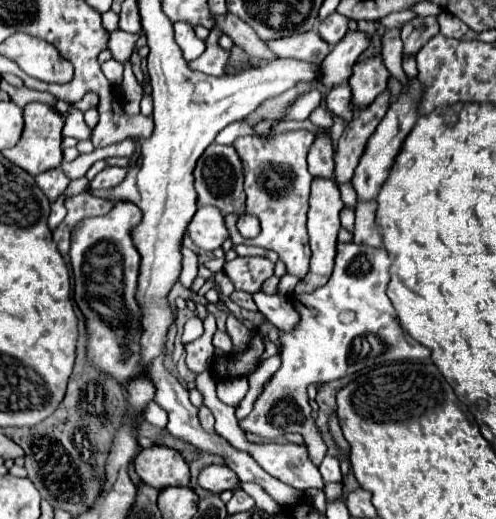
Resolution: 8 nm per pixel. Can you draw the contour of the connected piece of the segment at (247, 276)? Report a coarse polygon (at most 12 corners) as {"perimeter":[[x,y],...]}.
{"perimeter":[[237,257],[223,271],[235,289],[253,295],[273,275],[265,257]]}

